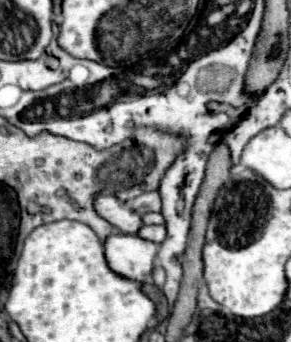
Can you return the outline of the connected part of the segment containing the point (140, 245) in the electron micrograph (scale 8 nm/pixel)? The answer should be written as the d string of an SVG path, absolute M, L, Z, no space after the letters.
M112 234L106 238L104 248L108 252L108 266L118 276L140 284L152 276L158 244L142 240L138 236Z

